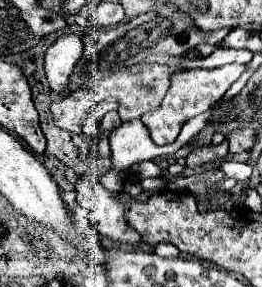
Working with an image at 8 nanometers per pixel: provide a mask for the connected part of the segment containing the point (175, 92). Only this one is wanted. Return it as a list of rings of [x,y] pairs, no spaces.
[[[226,64],[214,70],[182,70],[174,74],[172,86],[164,96],[162,106],[156,112],[144,116],[144,124],[150,132],[152,141],[159,146],[174,142],[183,124],[190,118],[210,110],[210,106],[218,102],[244,72],[246,72],[246,64]]]

